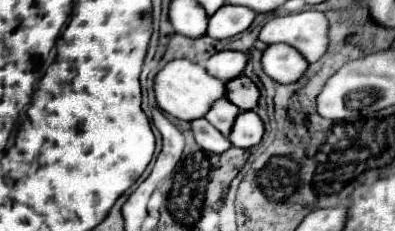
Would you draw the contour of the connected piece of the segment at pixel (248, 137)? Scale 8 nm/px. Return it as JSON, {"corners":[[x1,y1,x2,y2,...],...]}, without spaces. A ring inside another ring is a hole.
{"corners":[[240,111,232,127,230,143,234,147,254,147,264,135,264,123,254,111]]}

